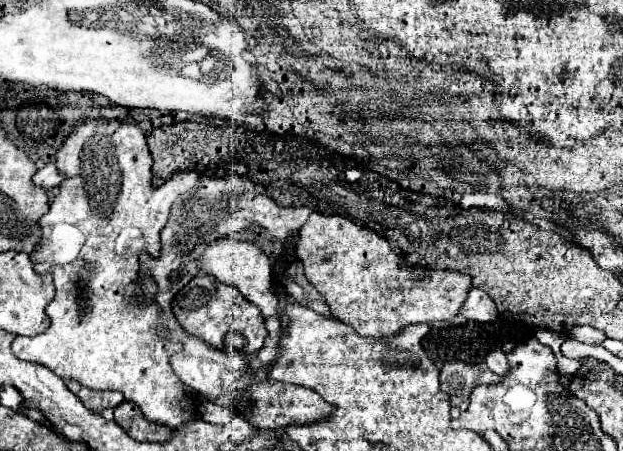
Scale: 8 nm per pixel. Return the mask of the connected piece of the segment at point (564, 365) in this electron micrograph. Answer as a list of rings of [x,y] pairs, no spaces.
[[[555,350],[555,356],[557,356],[557,360],[559,360],[559,366],[557,366],[559,374],[575,374],[575,372],[585,364],[585,360],[569,360],[569,358],[565,358],[563,354],[559,354],[557,350]]]

